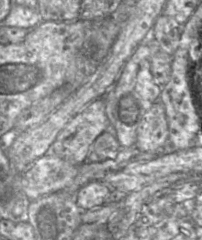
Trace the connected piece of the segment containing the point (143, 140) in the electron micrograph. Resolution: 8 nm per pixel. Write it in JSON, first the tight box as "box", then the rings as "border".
{"box":[136,100,168,154],"border":[[[158,100],[145,113],[137,129],[136,148],[141,151],[162,154],[167,149],[168,123],[163,104]]]}

